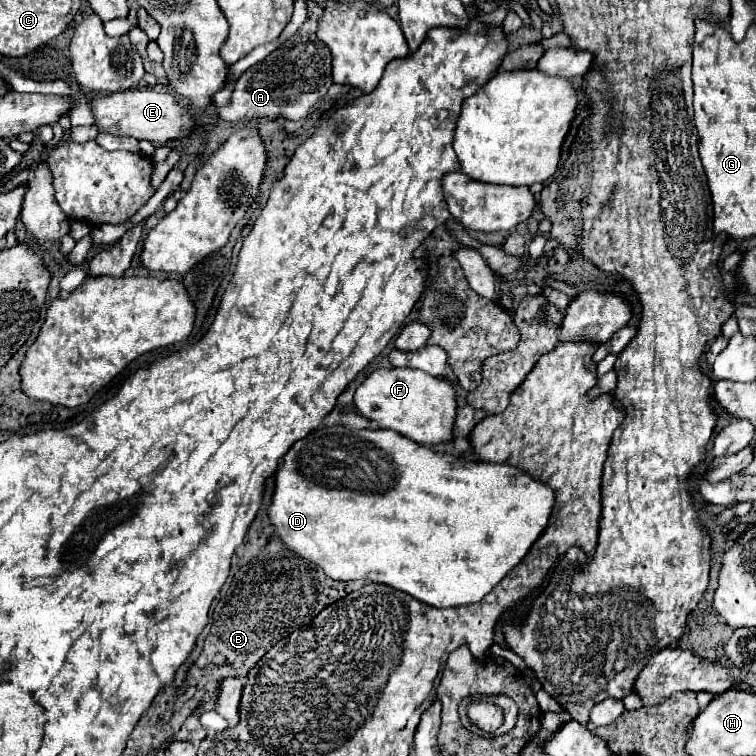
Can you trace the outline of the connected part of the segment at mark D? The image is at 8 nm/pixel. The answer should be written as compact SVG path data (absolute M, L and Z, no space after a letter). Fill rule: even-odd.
M320 428L296 442L276 470L276 490L268 516L280 540L298 556L318 564L334 580L370 580L398 588L434 606L480 602L544 532L554 506L554 490L510 464L466 462L434 452L392 430Z

